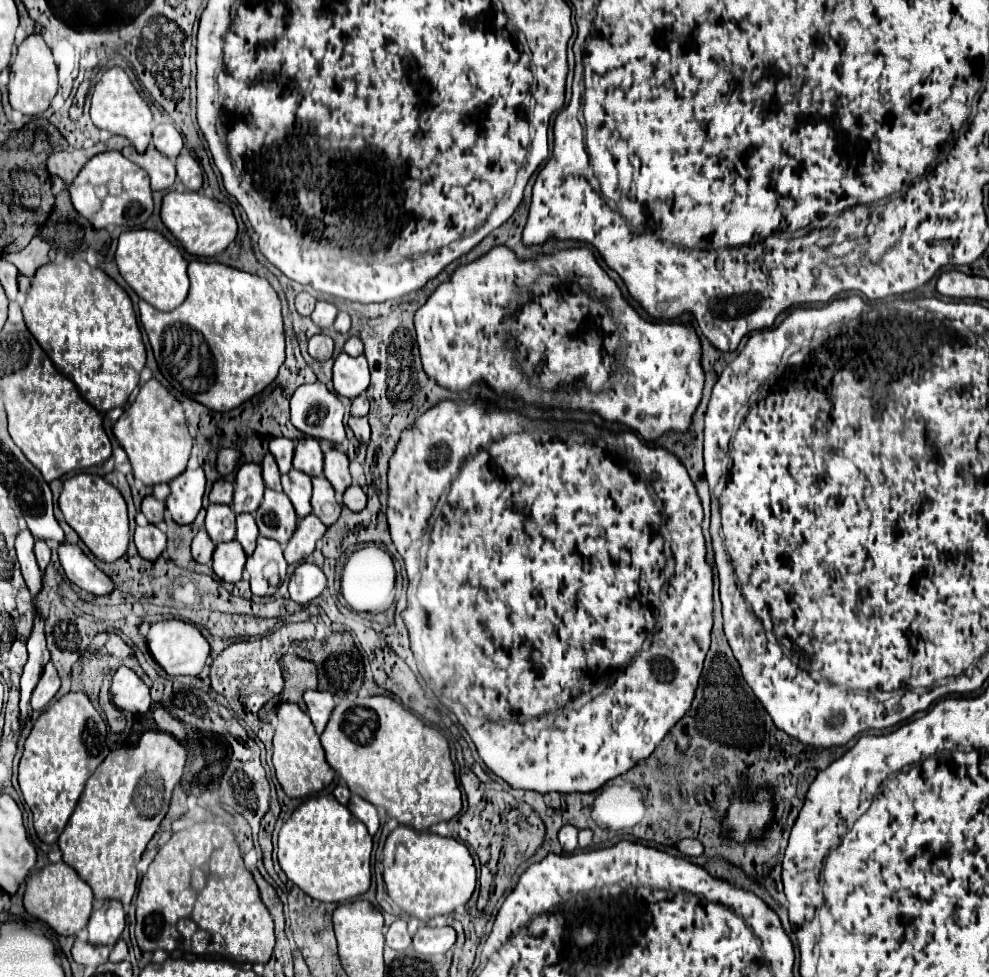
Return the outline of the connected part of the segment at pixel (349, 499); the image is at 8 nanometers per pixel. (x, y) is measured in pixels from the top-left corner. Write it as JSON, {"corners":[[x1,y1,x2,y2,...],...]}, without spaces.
{"corners":[[356,482,350,484,350,486,346,488,344,496,342,496,342,504,344,504,346,508,350,508,352,512,360,512,360,510,366,506,366,494,364,494,364,490,362,490]]}

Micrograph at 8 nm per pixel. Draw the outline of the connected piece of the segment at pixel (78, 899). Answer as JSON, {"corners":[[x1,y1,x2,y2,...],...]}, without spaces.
{"corners":[[64,862,48,864,40,872,32,874,24,892,24,908,28,910,28,914,48,922,62,936,74,936,88,924,88,918,92,914,92,900,94,896,90,886,80,880,72,866]]}

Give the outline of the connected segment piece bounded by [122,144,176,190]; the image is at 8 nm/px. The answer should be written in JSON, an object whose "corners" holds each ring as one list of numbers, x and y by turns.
{"corners":[[152,144,148,146,148,150,144,154,138,154,134,150,134,146,126,146,122,150,122,154,148,172,148,176,152,180,152,190,166,190,174,184,174,180,176,180,174,162,168,160,168,156,160,154]]}

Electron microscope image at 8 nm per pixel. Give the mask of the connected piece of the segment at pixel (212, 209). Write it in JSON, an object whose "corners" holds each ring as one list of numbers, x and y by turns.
{"corners":[[170,192,162,198,160,218,164,226,174,234,174,238,186,248,186,252,196,256,214,256,216,252,226,250,226,246,236,238,238,226,232,214,232,208,214,200,206,198,198,192]]}

